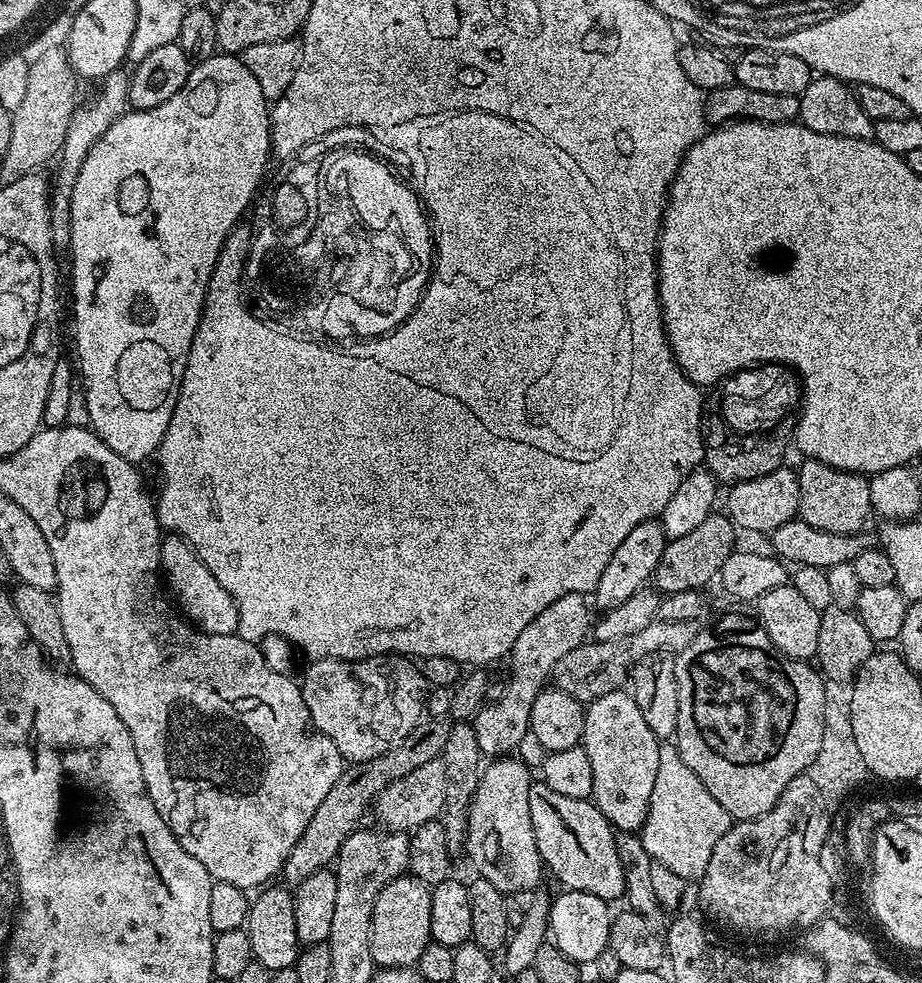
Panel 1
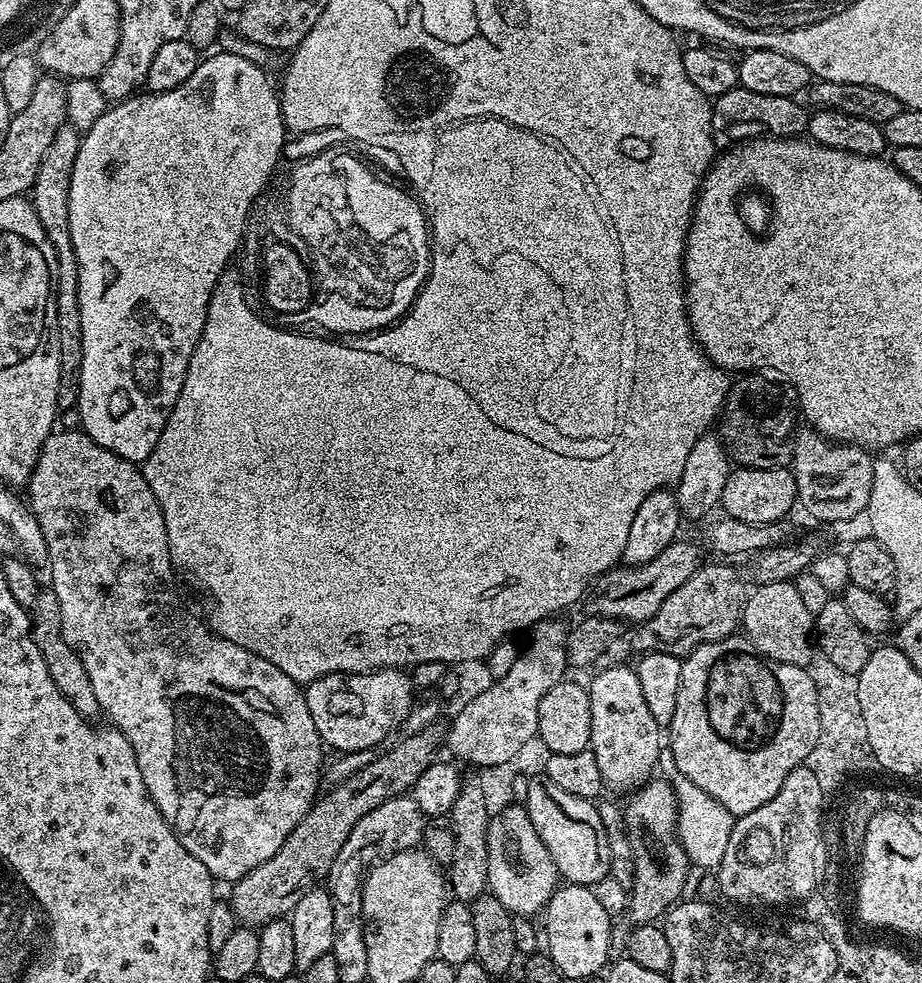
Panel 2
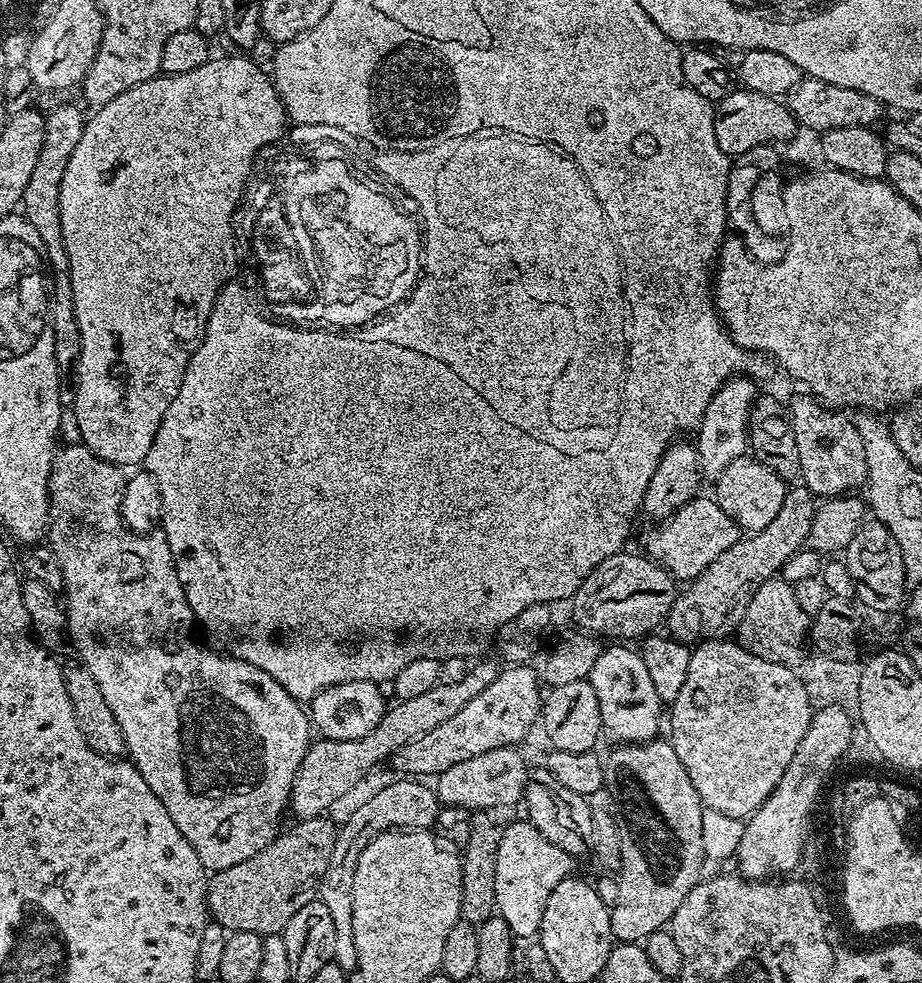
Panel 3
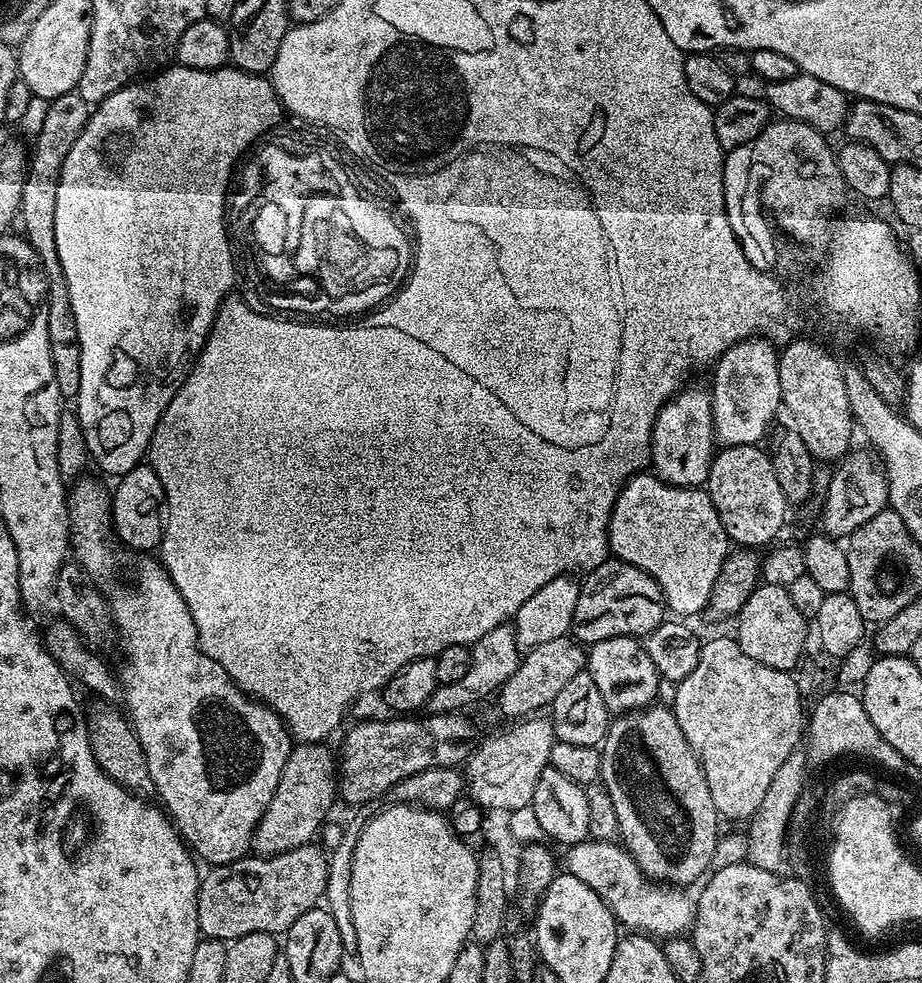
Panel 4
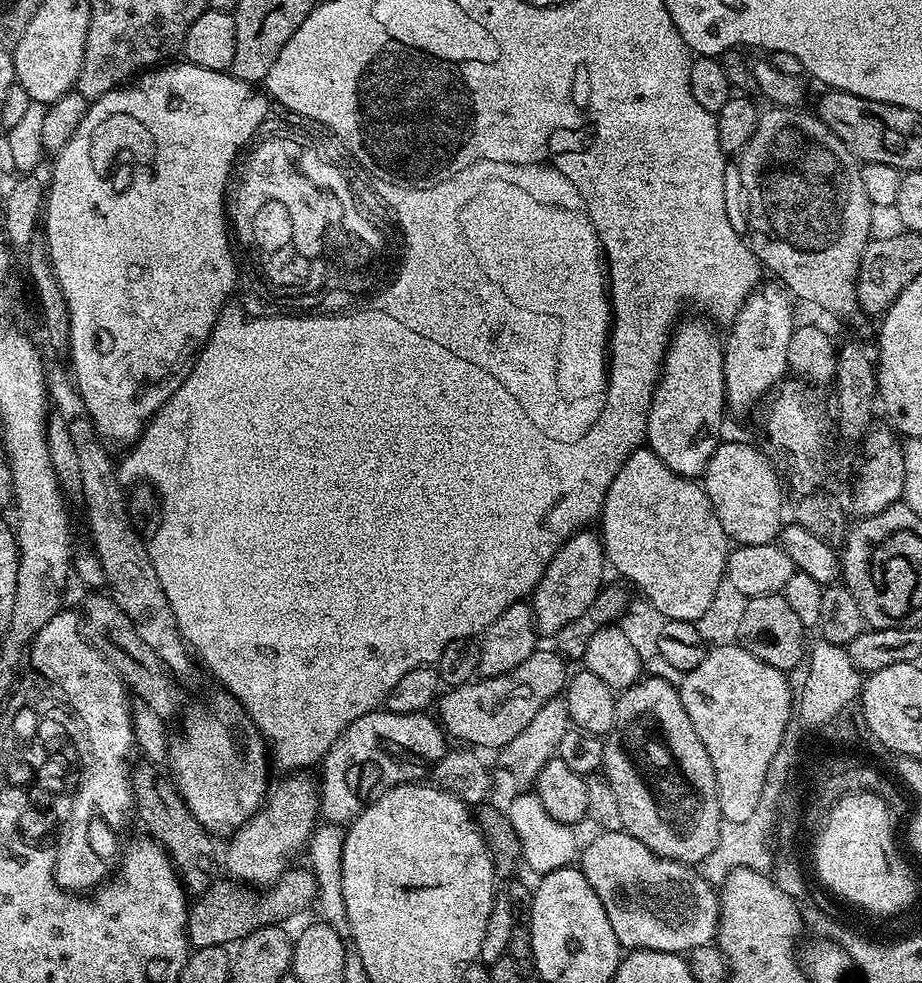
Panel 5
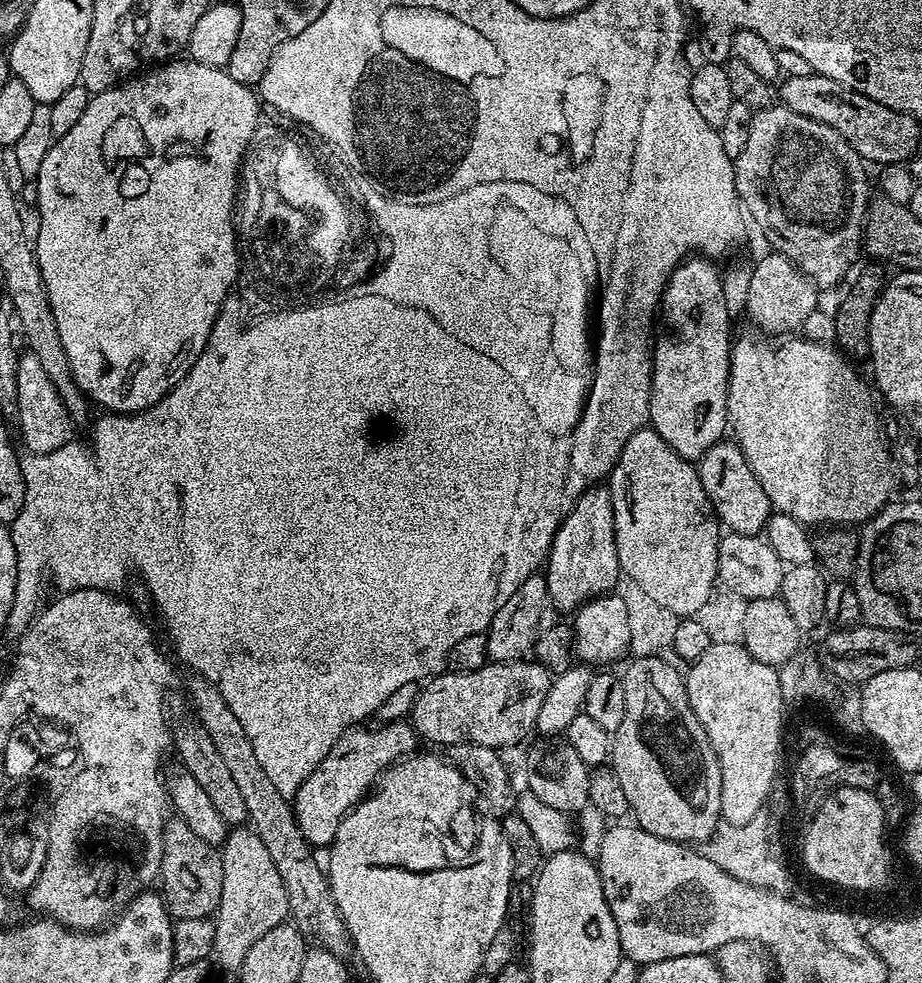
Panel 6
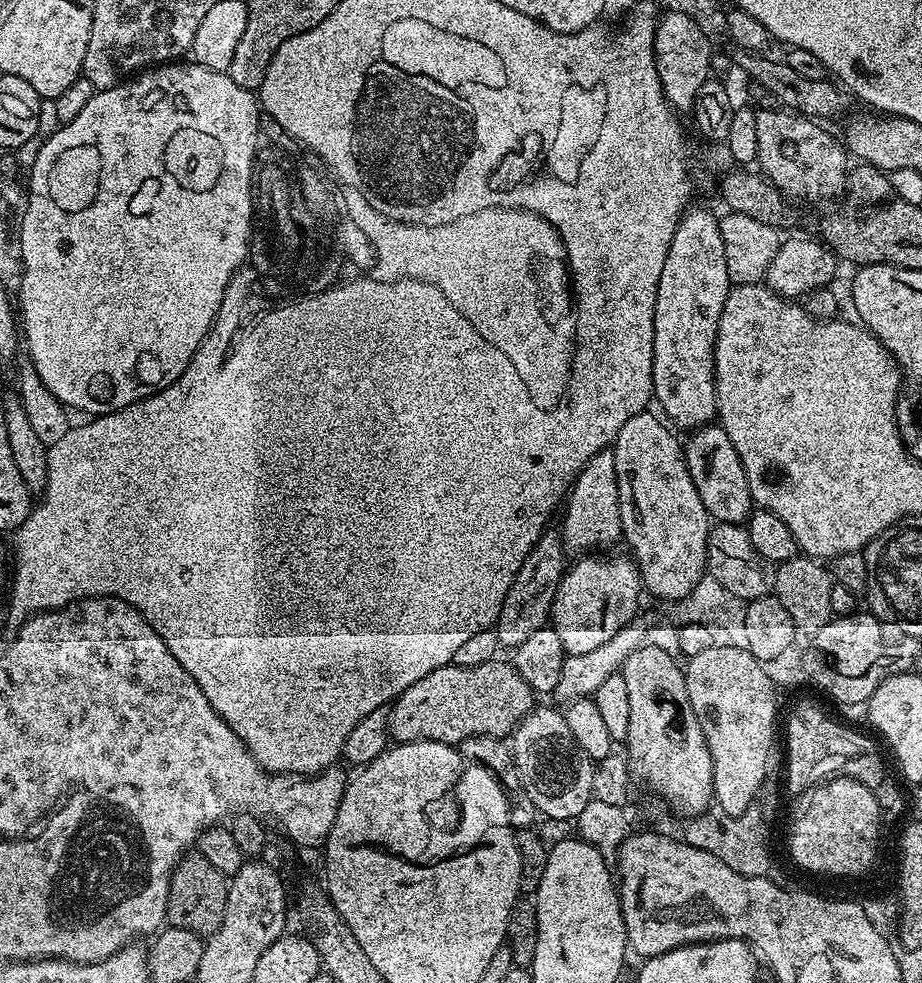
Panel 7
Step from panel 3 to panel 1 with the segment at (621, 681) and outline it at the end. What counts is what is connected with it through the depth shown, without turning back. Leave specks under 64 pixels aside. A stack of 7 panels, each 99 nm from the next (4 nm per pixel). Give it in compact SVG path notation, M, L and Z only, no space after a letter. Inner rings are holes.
M631 691L604 694L584 709L582 747L594 773L590 799L617 833L639 833L647 822L660 745L654 730L642 719L642 710L638 710L638 702Z

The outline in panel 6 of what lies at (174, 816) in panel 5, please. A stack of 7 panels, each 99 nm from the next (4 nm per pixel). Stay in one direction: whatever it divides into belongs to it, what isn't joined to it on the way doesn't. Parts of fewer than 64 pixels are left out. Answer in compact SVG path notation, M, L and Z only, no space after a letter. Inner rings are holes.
M172 818L164 825L159 883L164 883L162 895L173 921L188 918L209 918L222 898L222 858L213 845L206 843L186 822Z

